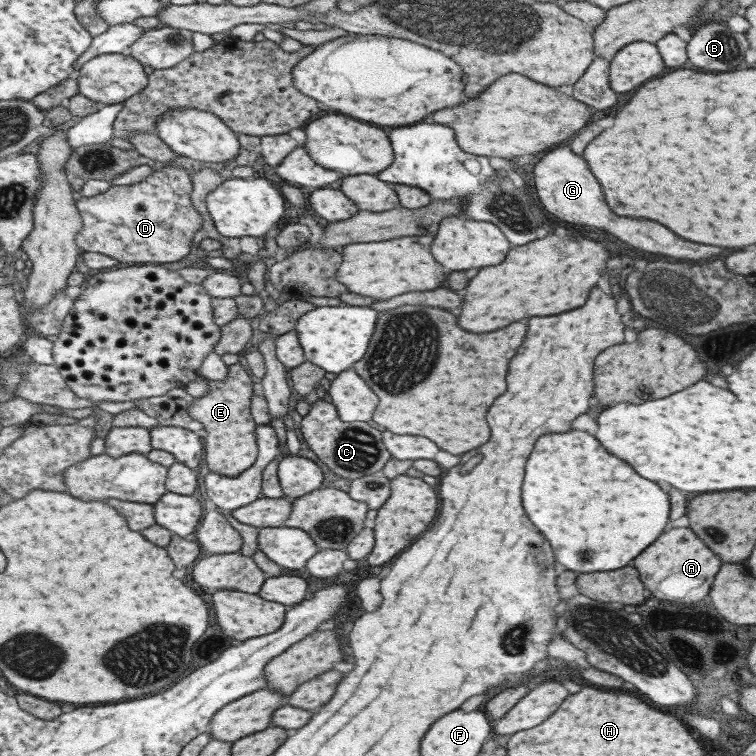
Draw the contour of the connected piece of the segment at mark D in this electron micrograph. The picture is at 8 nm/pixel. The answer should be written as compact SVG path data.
M154 165L153 171L141 182L129 186L110 186L110 188L91 196L77 197L75 208L81 218L81 229L75 233L75 242L83 251L105 254L119 263L135 265L159 265L181 260L190 253L193 233L201 226L201 215L191 206L192 178L176 165Z

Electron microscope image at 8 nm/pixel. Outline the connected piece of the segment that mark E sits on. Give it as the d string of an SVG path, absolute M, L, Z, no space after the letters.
M232 364L227 366L227 380L219 382L219 380L207 381L207 392L203 397L194 399L191 407L187 408L187 413L193 419L203 425L204 438L203 444L203 460L207 468L218 475L233 478L247 470L255 462L257 454L257 443L255 443L255 422L249 414L249 405L251 401L251 380L247 372L241 364Z

